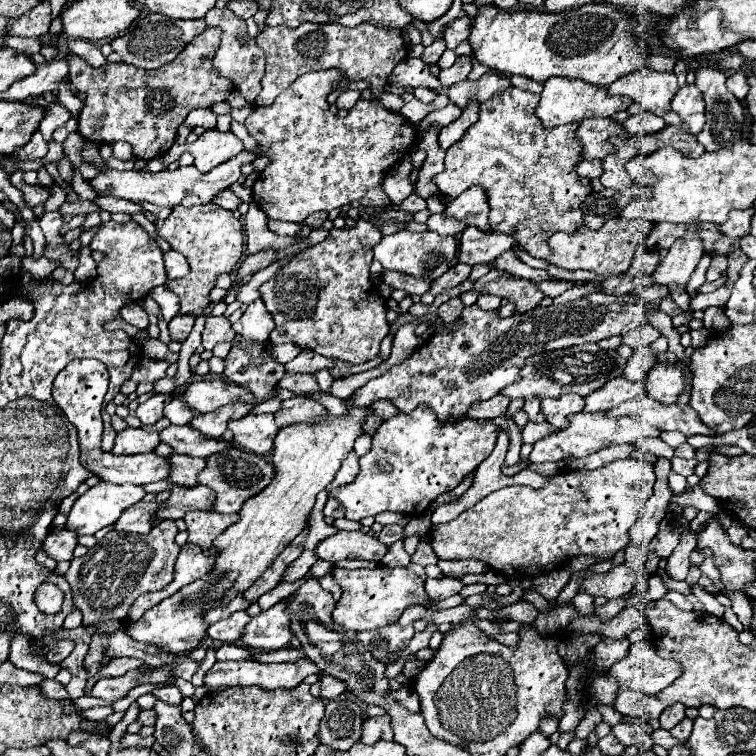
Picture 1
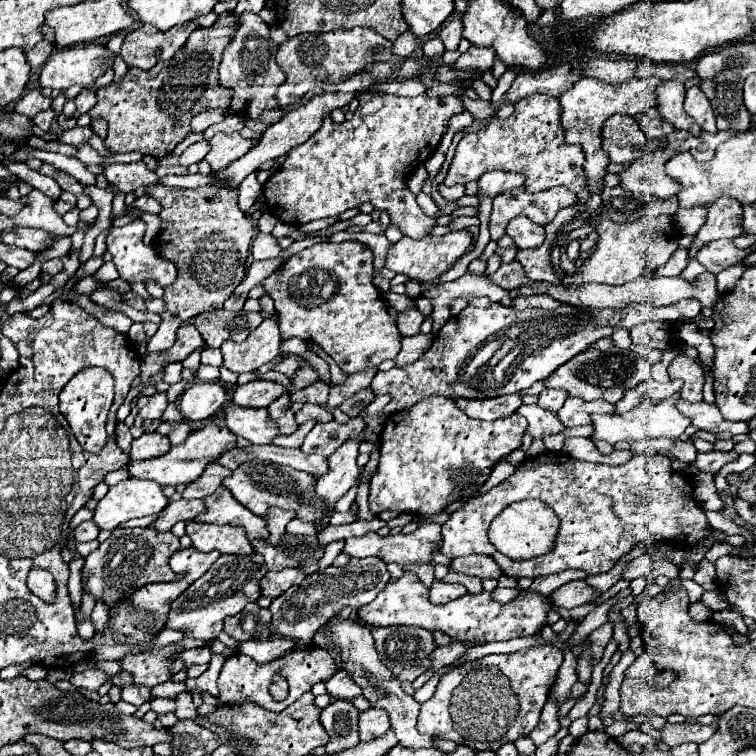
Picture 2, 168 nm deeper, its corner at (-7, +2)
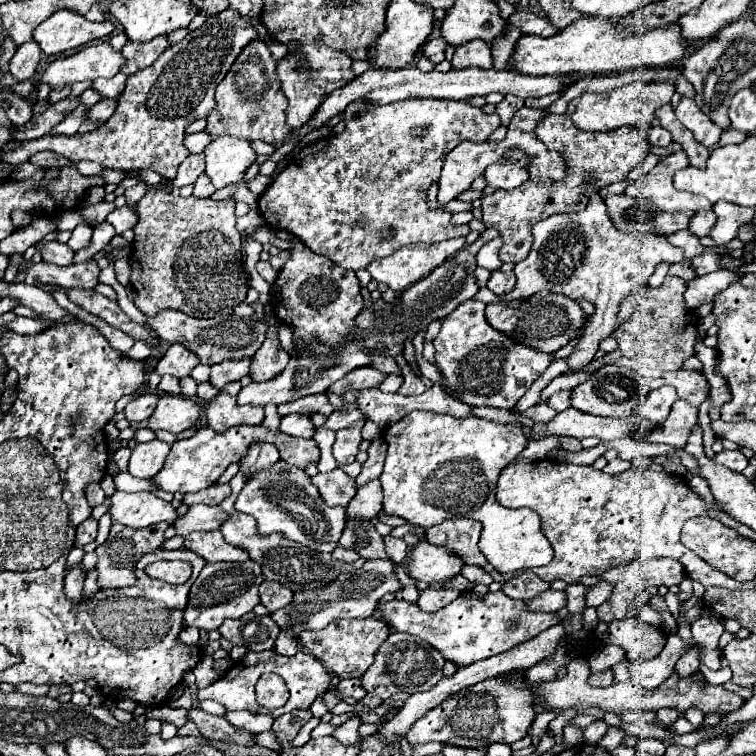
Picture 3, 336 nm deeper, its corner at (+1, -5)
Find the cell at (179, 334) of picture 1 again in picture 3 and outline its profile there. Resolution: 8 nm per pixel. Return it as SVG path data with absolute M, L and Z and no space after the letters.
M180 343L170 345L166 355L158 361L156 365L156 373L160 375L172 375L172 377L188 377L190 371L198 365L200 361L196 359L196 355L192 355L186 347L182 347Z

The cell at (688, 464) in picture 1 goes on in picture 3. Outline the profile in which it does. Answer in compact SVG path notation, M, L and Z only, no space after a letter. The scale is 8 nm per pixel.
M724 449L722 453L714 455L714 461L726 465L728 469L732 469L732 471L736 471L736 473L742 473L742 471L748 467L748 459L746 459L740 451L726 451L726 449Z

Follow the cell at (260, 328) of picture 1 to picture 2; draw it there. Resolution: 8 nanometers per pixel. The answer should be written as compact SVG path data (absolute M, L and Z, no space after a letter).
M268 316L262 320L258 328L254 328L244 342L224 342L222 356L224 366L232 372L252 372L258 370L262 364L270 362L280 348L280 334L278 322Z

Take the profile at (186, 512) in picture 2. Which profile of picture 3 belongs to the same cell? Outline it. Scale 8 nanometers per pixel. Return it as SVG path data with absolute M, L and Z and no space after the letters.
M192 505L182 519L174 521L174 527L176 527L176 535L186 537L192 531L216 531L226 519L228 519L228 513L220 507Z

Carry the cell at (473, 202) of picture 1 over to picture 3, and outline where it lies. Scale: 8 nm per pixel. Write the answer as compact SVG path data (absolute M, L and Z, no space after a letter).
M520 149L504 153L506 163L494 163L486 169L484 177L494 189L514 189L528 179L528 155Z

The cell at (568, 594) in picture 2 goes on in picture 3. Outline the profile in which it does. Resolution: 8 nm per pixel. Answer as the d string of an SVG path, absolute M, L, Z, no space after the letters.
M548 589L540 595L536 595L534 599L526 601L526 607L532 609L532 611L560 611L562 607L566 605L566 593L564 591L554 591L554 589Z

